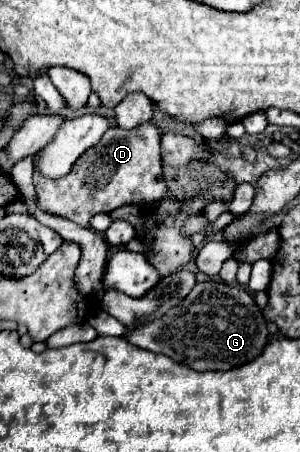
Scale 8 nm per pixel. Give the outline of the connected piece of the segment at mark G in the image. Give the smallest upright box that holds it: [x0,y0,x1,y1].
[127,282,269,372]

